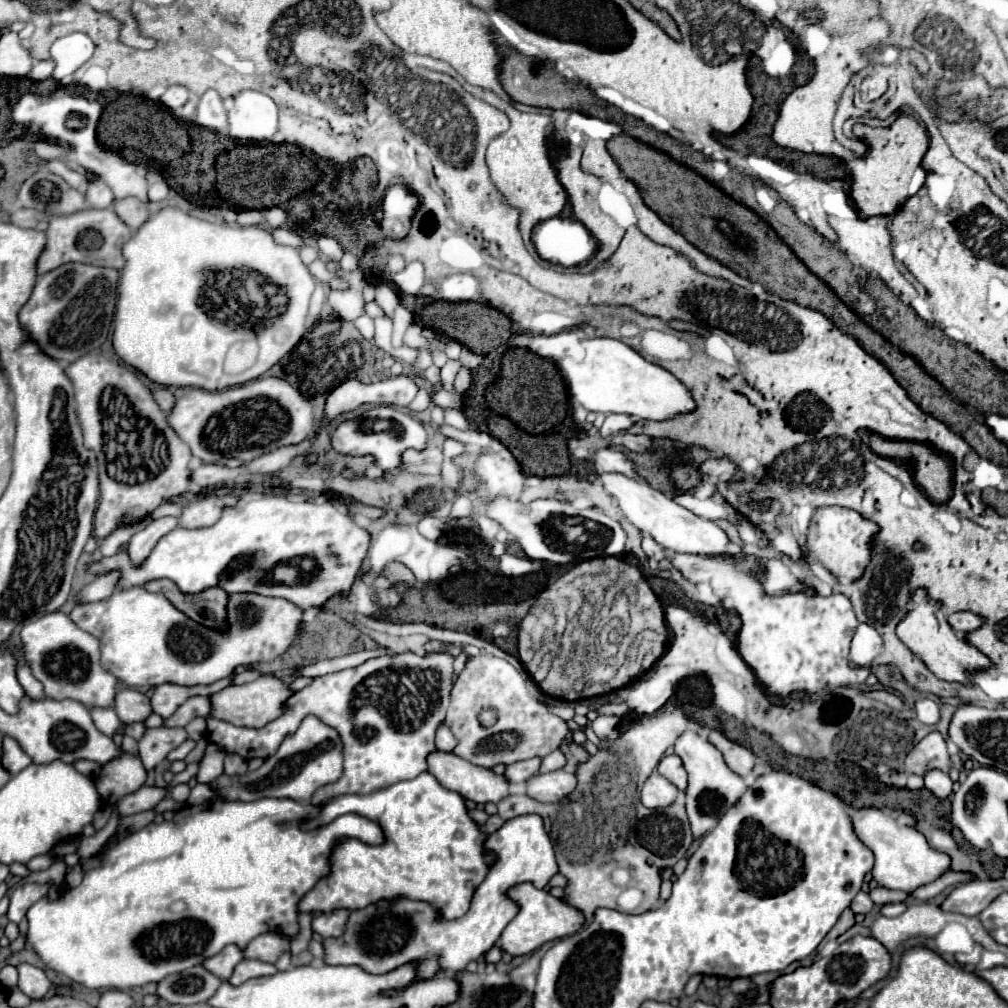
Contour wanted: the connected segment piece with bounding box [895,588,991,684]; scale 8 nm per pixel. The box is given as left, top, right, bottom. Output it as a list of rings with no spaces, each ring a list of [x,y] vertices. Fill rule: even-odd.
[[[917,588],[915,592],[911,592],[911,608],[907,610],[905,618],[897,624],[895,634],[941,680],[969,684],[967,670],[979,670],[979,668],[991,666],[991,662],[989,662],[987,656],[983,656],[977,648],[969,646],[963,638],[959,638],[959,636],[953,634],[947,618],[939,610],[931,608],[931,598],[927,596],[925,588]]]

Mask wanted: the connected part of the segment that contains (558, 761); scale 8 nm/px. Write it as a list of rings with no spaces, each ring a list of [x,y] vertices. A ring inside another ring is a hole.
[[[555,750],[555,752],[551,752],[551,754],[547,754],[543,760],[541,760],[541,774],[545,774],[545,772],[553,772],[553,770],[561,770],[563,766],[565,766],[565,756],[559,752],[559,750]]]

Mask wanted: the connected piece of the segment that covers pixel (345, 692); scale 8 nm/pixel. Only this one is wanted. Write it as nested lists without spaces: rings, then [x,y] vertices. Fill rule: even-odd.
[[[413,652],[373,658],[357,668],[315,678],[311,686],[289,700],[283,716],[259,730],[207,716],[207,740],[245,760],[269,758],[285,736],[295,734],[301,720],[313,714],[339,732],[343,740],[343,774],[337,782],[319,788],[311,804],[321,804],[335,794],[369,794],[427,770],[425,758],[435,750],[435,730],[445,720],[451,700],[453,660],[449,654],[417,656]]]

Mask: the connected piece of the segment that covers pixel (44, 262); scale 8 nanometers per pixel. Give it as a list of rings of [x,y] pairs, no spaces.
[[[111,208],[107,210],[81,210],[69,216],[59,216],[49,220],[47,228],[47,244],[37,260],[37,276],[47,274],[67,262],[83,262],[83,264],[95,264],[95,266],[107,266],[121,270],[123,268],[123,256],[121,246],[133,236],[133,230],[115,216]]]

